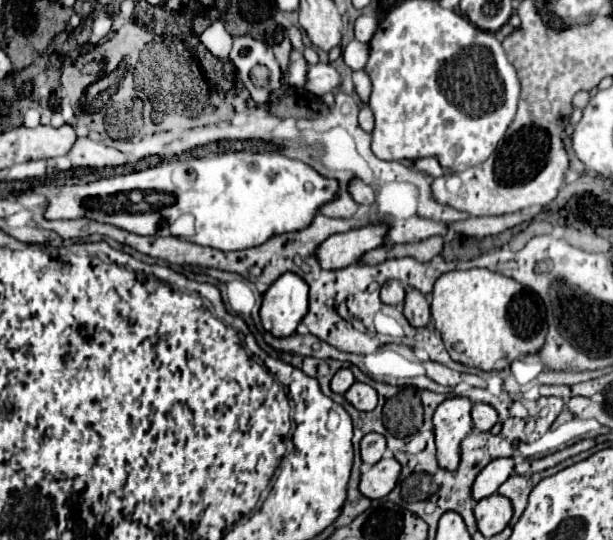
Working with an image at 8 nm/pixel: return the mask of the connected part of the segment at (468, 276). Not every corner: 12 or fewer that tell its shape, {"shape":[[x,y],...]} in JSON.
{"shape":[[490,269],[450,271],[432,321],[482,371],[538,353],[540,295]]}

